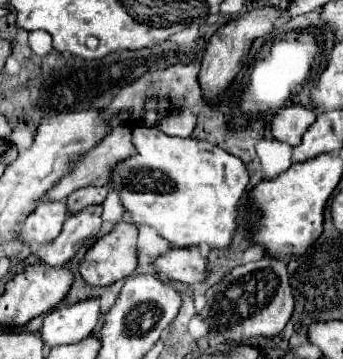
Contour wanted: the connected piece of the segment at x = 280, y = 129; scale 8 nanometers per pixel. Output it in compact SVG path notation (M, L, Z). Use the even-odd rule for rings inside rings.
M287 105L287 107L281 107L273 117L271 133L275 139L295 147L301 143L303 133L309 129L313 121L315 121L315 113L309 107Z

